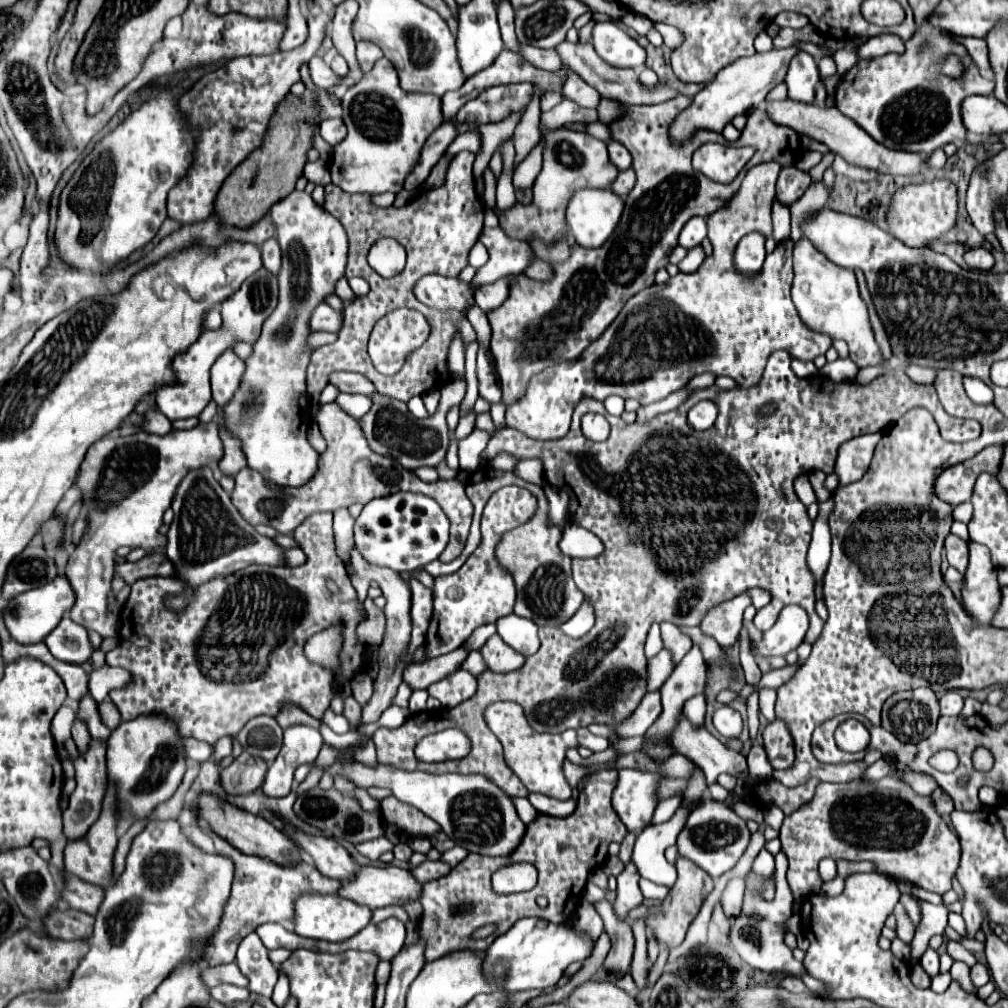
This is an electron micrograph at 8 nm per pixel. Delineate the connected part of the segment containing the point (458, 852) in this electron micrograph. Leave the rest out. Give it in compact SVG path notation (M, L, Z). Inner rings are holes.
M452 847L450 851L446 851L446 853L442 853L442 861L448 861L452 867L456 865L456 863L460 863L460 859L464 859L464 855L468 855L468 851L464 851L464 847Z

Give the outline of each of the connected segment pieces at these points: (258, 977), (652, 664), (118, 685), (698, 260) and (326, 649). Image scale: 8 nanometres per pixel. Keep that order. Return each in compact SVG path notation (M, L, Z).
M256 933L246 935L242 939L242 943L238 947L236 963L238 963L240 971L244 971L244 975L248 977L252 993L264 995L264 997L272 995L272 989L278 979L278 971L270 963L268 949L264 947L264 943L260 941L260 937Z
M662 649L652 661L648 661L648 691L660 689L662 683L670 677L672 669L672 653L668 649Z
M104 663L102 667L98 667L90 673L88 691L90 691L94 701L104 701L104 699L108 699L110 691L122 689L130 681L132 681L130 671L126 671L122 667L110 667L108 663Z
M696 247L688 251L688 255L682 259L682 263L678 263L678 267L682 273L694 273L702 265L702 261L704 261L704 251L702 247Z
M340 627L316 633L306 643L306 657L326 669L338 669L338 651L342 647Z

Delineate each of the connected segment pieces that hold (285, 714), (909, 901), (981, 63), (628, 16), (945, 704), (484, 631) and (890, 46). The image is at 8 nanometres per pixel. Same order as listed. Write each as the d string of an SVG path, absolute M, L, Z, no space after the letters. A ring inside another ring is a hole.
M284 705L280 709L282 715L276 715L278 719L278 725L282 729L286 729L288 725L294 725L294 723L304 723L304 725L312 725L312 727L320 727L320 721L316 721L314 717L310 717L306 711L300 711L300 707L294 707L294 705Z
M902 893L902 895L900 895L900 903L904 905L904 909L906 909L906 913L908 913L910 921L918 927L920 919L922 919L922 913L920 913L920 901L918 901L918 897L914 897L912 893Z
M952 35L952 41L958 41L966 47L968 55L972 57L972 61L976 63L976 67L990 77L990 65L988 65L988 47L986 47L986 41L984 39L972 39L972 37L966 37L964 41L956 35Z
M632 11L624 13L618 21L622 21L622 23L624 23L624 25L628 25L628 27L632 27L638 35L646 35L646 33L654 27L654 23L652 23L648 17L638 15L638 13L632 13Z
M946 691L940 697L940 713L942 715L958 715L962 711L964 699L960 697L958 691Z
M482 625L482 627L478 627L474 633L472 633L472 637L464 643L468 649L480 649L486 641L488 641L488 637L492 637L496 633L496 625Z
M882 33L870 37L866 43L858 45L856 49L858 59L874 59L886 53L904 53L904 41L894 33Z

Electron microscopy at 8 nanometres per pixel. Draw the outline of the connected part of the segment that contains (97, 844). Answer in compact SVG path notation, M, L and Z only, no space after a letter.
M106 793L102 802L102 811L99 819L90 827L88 833L80 839L68 841L64 849L64 869L68 873L78 875L84 881L90 881L100 887L108 887L112 883L112 855L116 849L116 811L112 807L112 795Z

